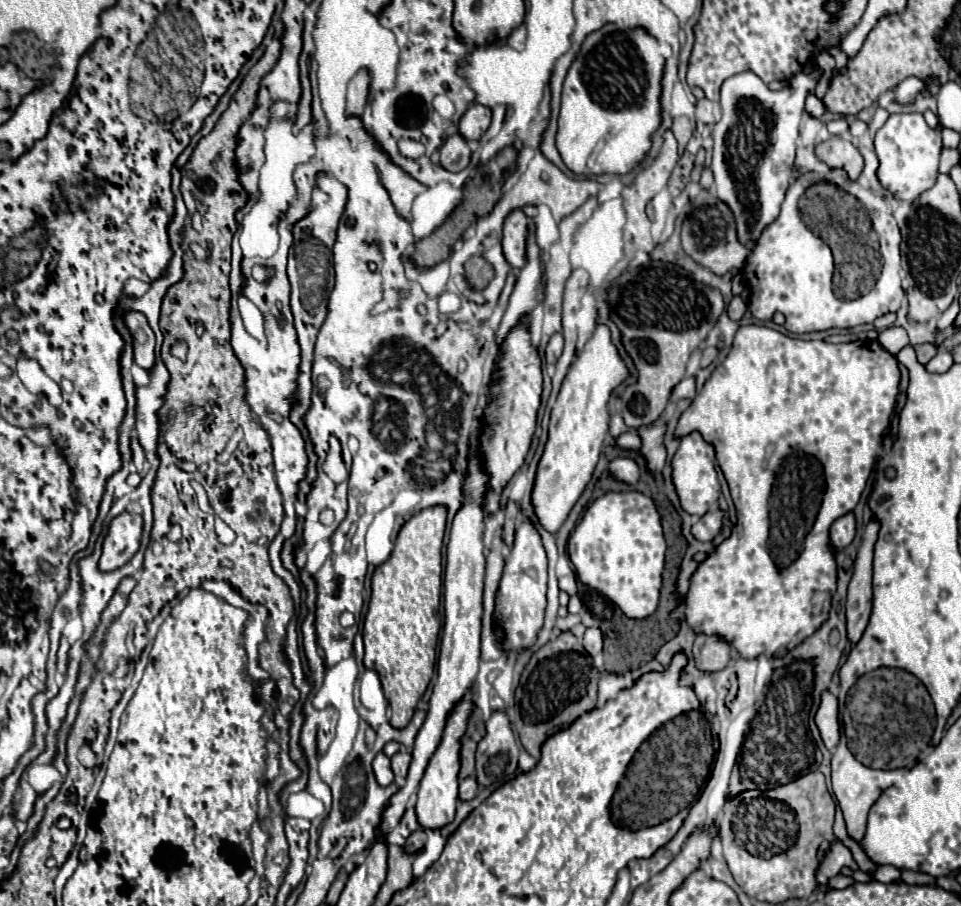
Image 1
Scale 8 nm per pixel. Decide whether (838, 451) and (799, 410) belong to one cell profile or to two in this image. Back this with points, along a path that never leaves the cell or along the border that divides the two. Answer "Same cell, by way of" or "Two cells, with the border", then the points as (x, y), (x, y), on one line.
Same cell, by way of (834, 440), (822, 432)

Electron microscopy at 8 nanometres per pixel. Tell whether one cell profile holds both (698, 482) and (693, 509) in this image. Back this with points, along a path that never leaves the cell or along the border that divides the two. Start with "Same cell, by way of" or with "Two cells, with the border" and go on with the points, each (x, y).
Same cell, by way of (687, 493)

